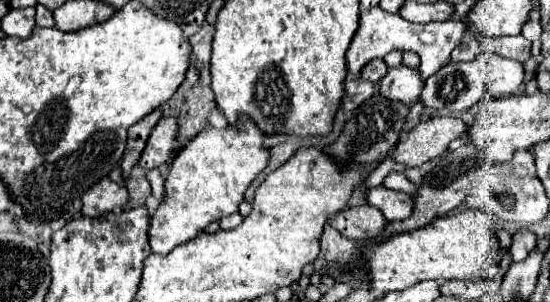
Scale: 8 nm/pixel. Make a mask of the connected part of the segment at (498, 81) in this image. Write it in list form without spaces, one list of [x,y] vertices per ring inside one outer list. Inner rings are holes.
[[[484,52],[476,56],[472,62],[450,62],[448,66],[442,66],[436,74],[432,74],[426,80],[420,100],[424,106],[434,110],[462,112],[474,106],[486,94],[492,98],[504,98],[514,94],[522,84],[522,80],[524,80],[524,68],[520,62],[498,56],[494,52]]]

